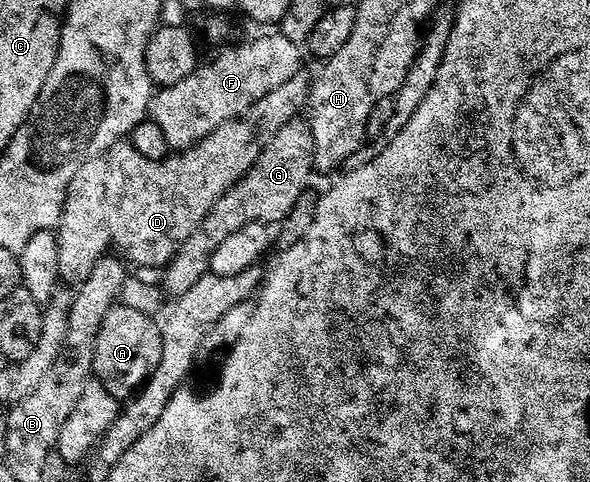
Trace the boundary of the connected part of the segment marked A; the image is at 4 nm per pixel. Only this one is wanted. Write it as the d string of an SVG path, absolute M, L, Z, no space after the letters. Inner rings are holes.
M116 302L101 322L93 351L92 373L109 394L127 398L140 389L161 357L162 330L155 316Z

